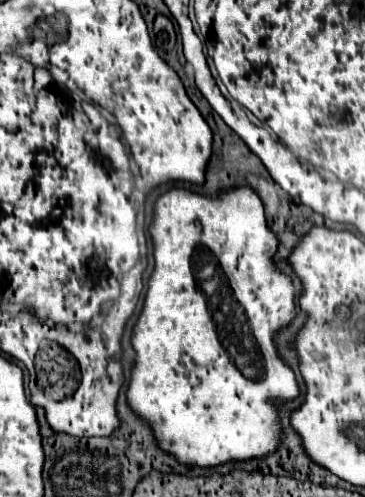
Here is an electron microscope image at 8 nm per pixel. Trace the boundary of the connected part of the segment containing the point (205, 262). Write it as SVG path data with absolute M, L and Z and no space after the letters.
M172 187L166 195L162 195L156 201L156 215L154 215L154 223L150 227L150 233L152 233L152 241L154 241L156 269L150 277L150 289L148 289L148 295L144 301L144 309L134 327L134 337L132 337L132 345L138 355L136 355L136 365L132 369L132 381L126 391L126 399L128 399L130 407L144 421L150 421L160 447L164 447L164 451L168 451L168 453L174 453L176 459L180 459L182 463L188 463L188 465L214 467L218 463L246 461L250 457L264 457L264 455L276 451L276 445L280 441L280 425L278 425L276 405L298 397L298 383L294 379L294 371L288 369L284 365L284 361L280 359L280 355L276 353L272 339L274 339L276 331L282 325L286 325L294 315L294 287L292 287L292 279L288 275L280 273L278 269L274 269L274 265L272 265L272 255L276 253L278 241L268 231L260 197L248 187L228 191L220 197L208 197L208 195Z

